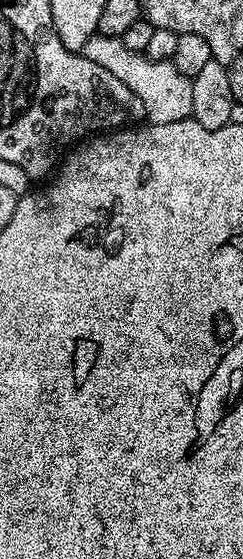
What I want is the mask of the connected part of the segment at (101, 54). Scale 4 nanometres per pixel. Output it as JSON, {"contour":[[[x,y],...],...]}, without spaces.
{"contour":[[[96,34],[89,42],[85,42],[82,56],[89,58],[89,62],[97,62],[104,70],[109,70],[109,74],[114,74],[120,82],[125,82],[137,98],[141,98],[143,103],[143,114],[147,124],[164,124],[165,122],[181,122],[191,116],[193,110],[193,86],[191,77],[177,70],[169,60],[151,60],[142,52],[129,50],[118,36],[101,36]]]}

